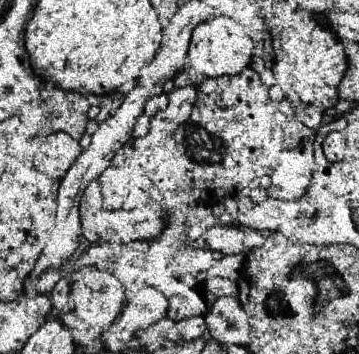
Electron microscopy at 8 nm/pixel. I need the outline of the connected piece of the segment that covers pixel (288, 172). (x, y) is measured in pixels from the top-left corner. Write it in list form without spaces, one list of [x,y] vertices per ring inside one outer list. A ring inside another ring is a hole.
[[[299,144],[295,148],[287,148],[279,154],[279,166],[271,174],[271,186],[267,194],[271,198],[297,200],[303,196],[307,186],[311,184],[313,172],[313,146]]]

